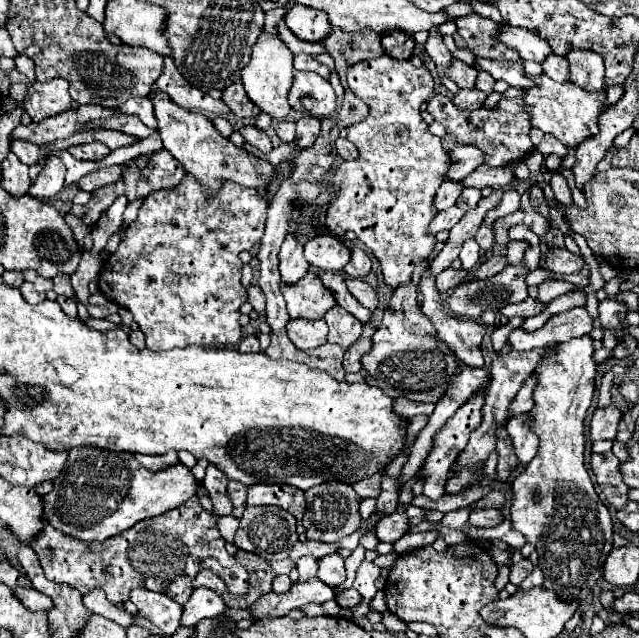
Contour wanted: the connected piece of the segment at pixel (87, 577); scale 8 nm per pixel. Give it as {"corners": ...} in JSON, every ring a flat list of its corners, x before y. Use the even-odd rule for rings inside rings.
{"corners":[[193,497,183,507,171,509,153,519,145,519,133,525,129,531,103,543,83,543,81,539,73,539,71,535,65,535,43,521,43,529,31,541,31,549,37,553,49,581,77,587,83,595,91,589,103,589,107,599,115,605,127,601,133,587,165,593,173,601,185,605,191,595,193,579,201,569,211,569,215,575,219,575,231,593,245,595,247,569,227,553,225,539,217,533,217,529,199,527,197,533,197,509,203,507,199,497]]}

